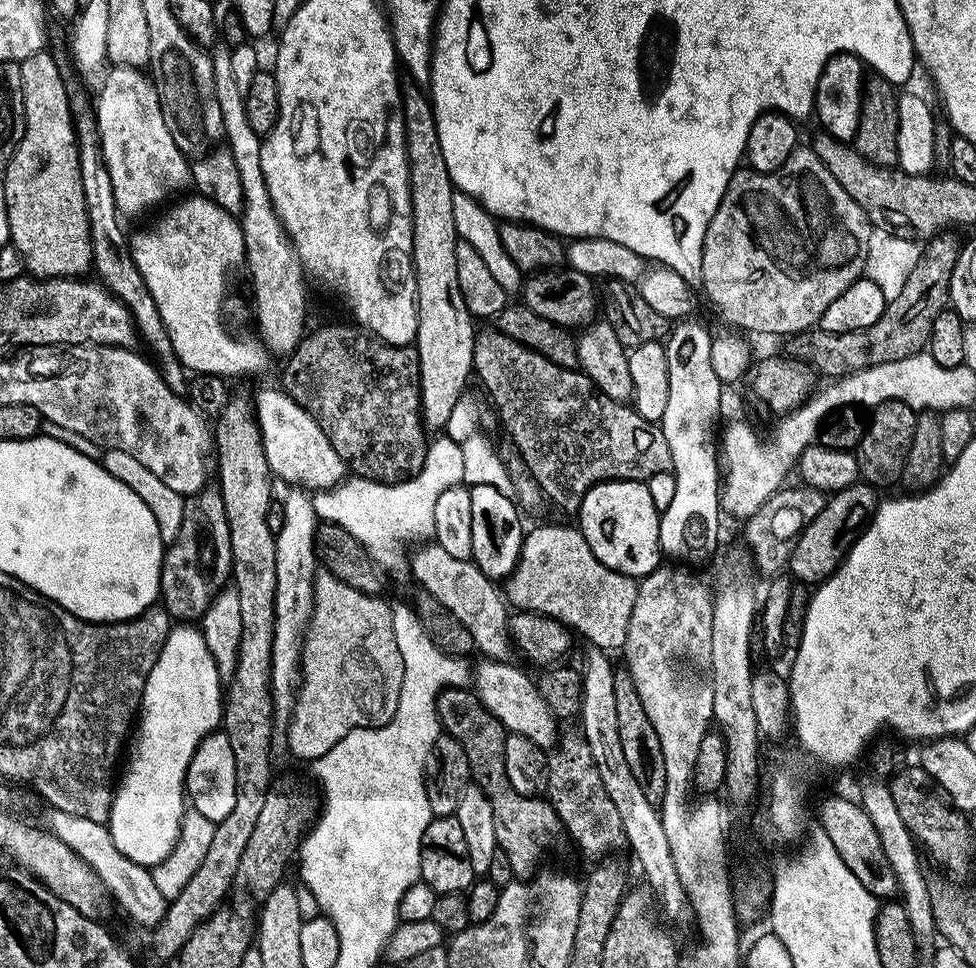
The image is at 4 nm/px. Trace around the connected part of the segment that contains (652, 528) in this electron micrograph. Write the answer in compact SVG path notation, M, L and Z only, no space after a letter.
M610 481L597 484L585 494L578 513L578 527L598 562L624 576L641 580L656 572L664 562L659 540L661 515L654 506L654 498L650 498L647 483Z

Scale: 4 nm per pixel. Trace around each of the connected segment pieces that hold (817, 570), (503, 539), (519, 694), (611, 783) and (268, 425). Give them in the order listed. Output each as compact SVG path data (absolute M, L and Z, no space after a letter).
M863 483L852 484L848 489L835 493L828 505L804 528L796 548L792 552L790 572L797 576L804 586L819 586L828 580L840 568L844 557L852 549L856 537L863 533L878 507L877 489Z
M475 486L470 490L470 496L473 561L493 581L505 581L515 575L524 548L526 528L520 520L521 511L507 495L494 487Z
M483 659L479 667L474 670L474 688L480 701L502 724L505 729L513 735L530 738L538 747L544 751L550 752L556 748L560 739L558 732L559 721L543 700L537 681L532 680L526 673L514 667L514 664L505 661L494 661Z
M589 647L587 649L586 666L584 665L584 693L582 695L582 710L580 722L582 722L582 733L587 740L593 754L593 758L600 772L606 792L610 795L610 799L617 807L622 824L624 826L627 845L633 848L634 854L648 880L649 889L655 896L655 899L661 904L665 914L670 918L678 918L683 912L687 911L688 895L685 888L681 884L681 876L678 874L675 849L669 835L666 834L663 817L659 809L646 798L645 791L642 790L641 783L638 782L637 776L630 768L630 764L626 759L625 750L622 747L622 738L619 733L618 723L618 702L616 694L616 668L613 667L610 660L611 657L601 651L600 648Z
M281 389L264 390L254 399L254 415L260 429L267 464L273 475L289 485L298 485L310 492L328 492L345 481L348 467L334 450L318 422L302 410Z

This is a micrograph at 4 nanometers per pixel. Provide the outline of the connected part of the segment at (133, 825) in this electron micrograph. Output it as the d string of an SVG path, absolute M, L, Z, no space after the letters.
M176 626L173 627L170 638L168 639L168 645L162 650L162 654L158 658L158 662L152 668L152 673L148 679L148 685L144 688L144 699L142 701L142 715L138 720L138 736L140 732L140 741L136 744L136 753L132 756L132 761L128 764L128 773L123 773L122 779L119 781L116 790L116 800L112 804L112 819L110 821L110 829L113 836L114 845L134 863L142 865L142 867L149 870L153 870L159 867L160 864L164 864L168 858L172 856L172 852L175 850L176 845L180 843L182 833L184 830L184 819L186 817L186 791L185 784L187 782L187 774L190 770L191 762L195 757L199 746L208 736L215 733L217 729L223 725L226 703L226 688L222 683L222 677L218 666L216 665L216 659L214 654L210 652L210 646L206 642L203 631L196 626Z

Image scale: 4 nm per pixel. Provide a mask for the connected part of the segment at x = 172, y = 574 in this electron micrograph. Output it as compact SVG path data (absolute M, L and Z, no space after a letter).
M205 490L185 503L184 521L178 538L164 553L160 586L165 611L178 622L202 618L219 593L227 589L233 571L232 539L224 497L219 491Z

